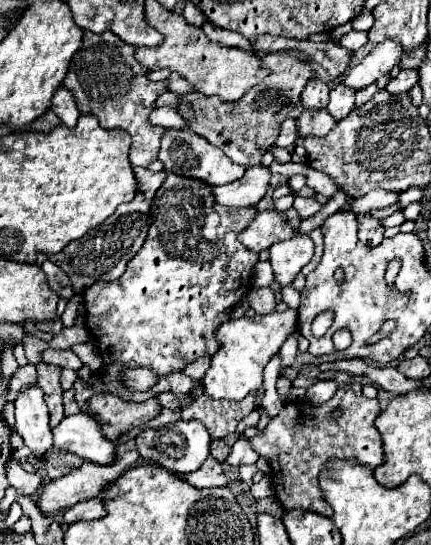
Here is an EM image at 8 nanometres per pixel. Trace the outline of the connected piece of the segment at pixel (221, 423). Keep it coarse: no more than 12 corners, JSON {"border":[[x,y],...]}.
{"border":[[261,392],[243,400],[207,394],[181,410],[183,420],[201,420],[213,440],[231,434]]}

